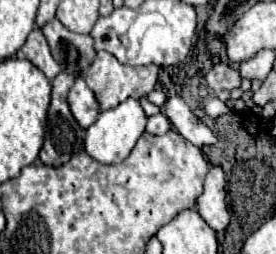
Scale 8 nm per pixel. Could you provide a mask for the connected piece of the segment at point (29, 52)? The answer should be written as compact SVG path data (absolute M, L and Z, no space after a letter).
M34 28L28 36L28 40L24 42L24 46L16 52L18 58L26 58L30 60L36 68L40 68L48 80L54 80L54 76L60 72L60 66L58 62L52 58L50 54L50 48L48 48L48 42L42 34L40 28Z

